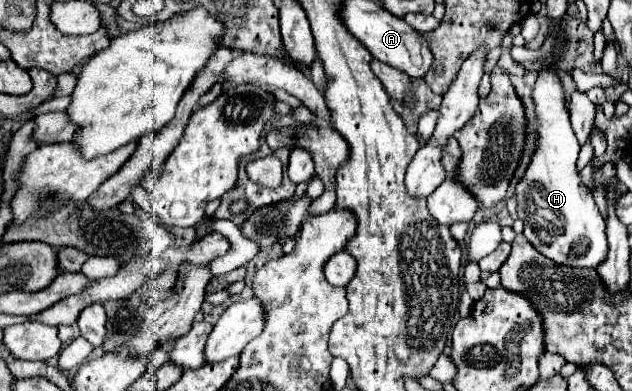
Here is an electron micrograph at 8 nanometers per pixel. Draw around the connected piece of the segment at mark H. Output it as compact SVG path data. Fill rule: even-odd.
M547 67L539 73L533 89L533 101L539 117L539 141L525 177L519 181L515 193L519 201L519 219L525 223L523 235L527 241L547 259L557 265L597 269L607 259L607 235L605 219L599 213L591 191L583 185L581 175L575 169L579 143L569 123L569 111L565 107L563 87L553 71Z

